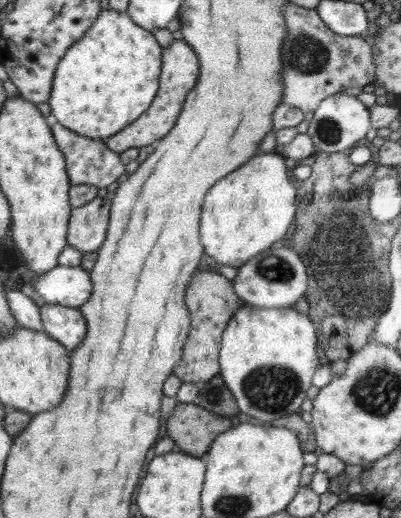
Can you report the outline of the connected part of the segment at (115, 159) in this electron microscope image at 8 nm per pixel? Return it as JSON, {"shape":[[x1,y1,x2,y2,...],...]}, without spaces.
{"shape":[[52,120,53,133,57,133,57,145,61,145,64,157,69,157,69,177,73,177,73,185,89,184,98,188,107,187,117,181,125,173,125,164,121,153,115,153,108,148,109,138,93,139,81,136,69,129,68,126]]}

